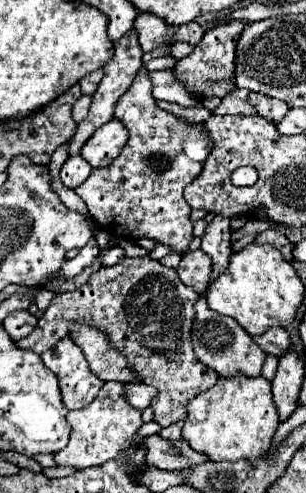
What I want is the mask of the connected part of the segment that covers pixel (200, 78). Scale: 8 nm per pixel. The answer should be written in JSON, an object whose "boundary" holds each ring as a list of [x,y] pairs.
{"boundary":[[[233,21],[233,23],[225,23],[225,25],[219,25],[211,31],[207,31],[201,45],[197,45],[189,57],[177,61],[177,65],[175,65],[177,79],[189,91],[199,91],[205,97],[209,97],[209,95],[223,97],[225,93],[235,89],[235,83],[233,83],[235,47],[237,47],[237,39],[241,37],[241,31],[245,25],[247,25],[245,21]]]}

